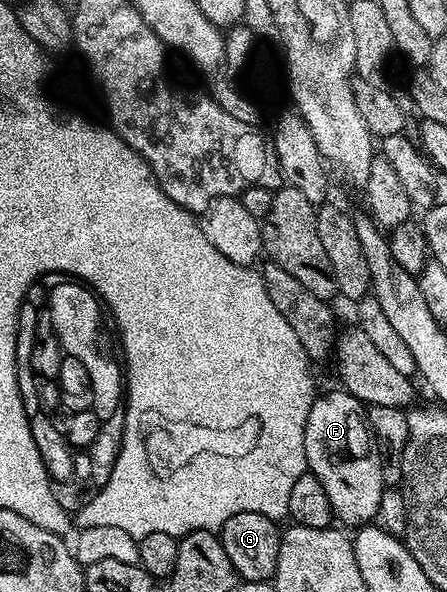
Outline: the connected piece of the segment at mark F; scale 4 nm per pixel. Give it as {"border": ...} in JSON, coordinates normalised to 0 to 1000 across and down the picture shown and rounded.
{"border":[[[765,657],[732,660],[700,677],[691,691],[691,711],[682,711],[682,772],[694,801],[727,819],[727,833],[736,838],[736,853],[745,853],[745,867],[756,882],[779,883],[785,894],[801,894],[828,885],[848,868],[852,840],[861,828],[857,818],[857,775],[848,770],[850,750],[843,747],[821,709],[821,688],[799,671]]]}

